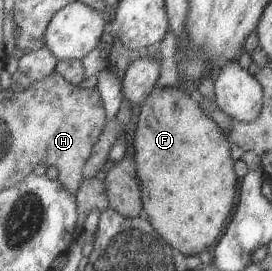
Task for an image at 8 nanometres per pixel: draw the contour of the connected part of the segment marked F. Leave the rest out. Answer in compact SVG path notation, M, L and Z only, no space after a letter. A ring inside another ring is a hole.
M177 87L154 88L142 102L133 136L134 160L122 158L115 165L108 165L102 180L108 200L108 208L125 218L143 216L153 230L167 240L181 254L197 255L217 242L225 218L231 214L235 183L233 162L229 153L230 142L215 122L199 107L197 97L189 96Z

